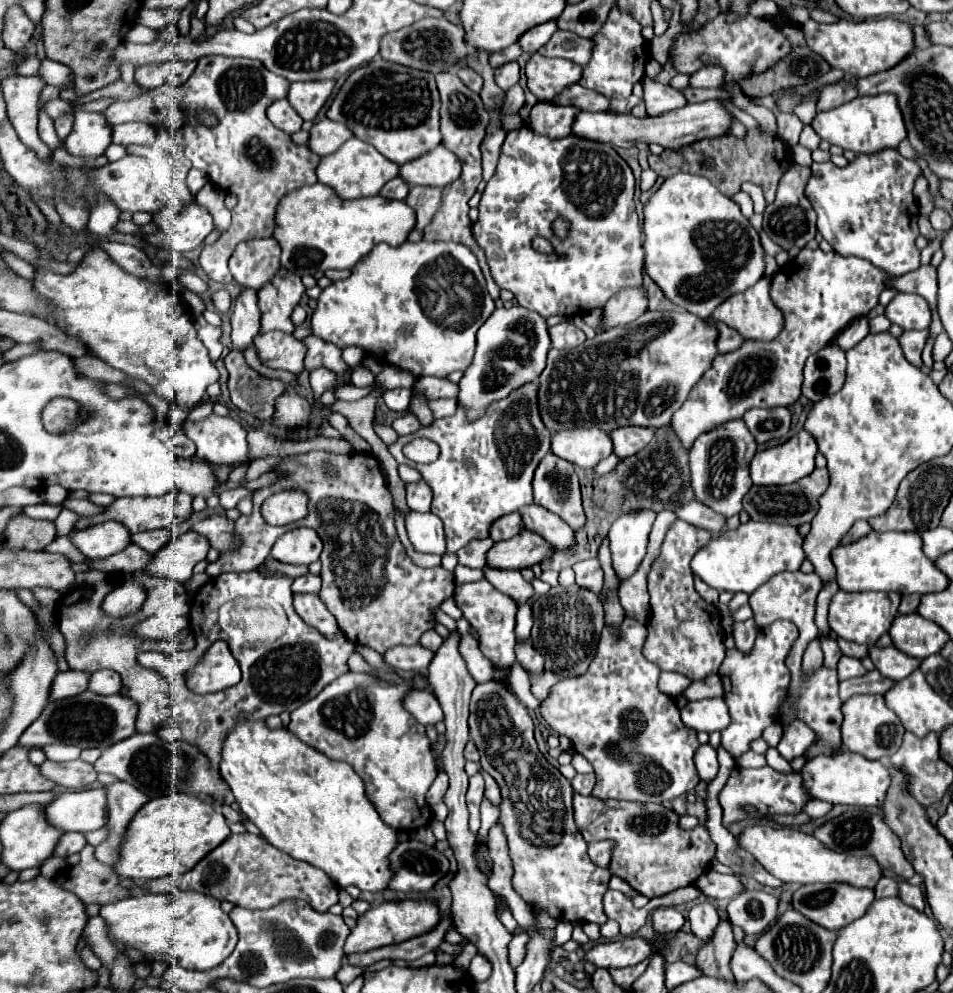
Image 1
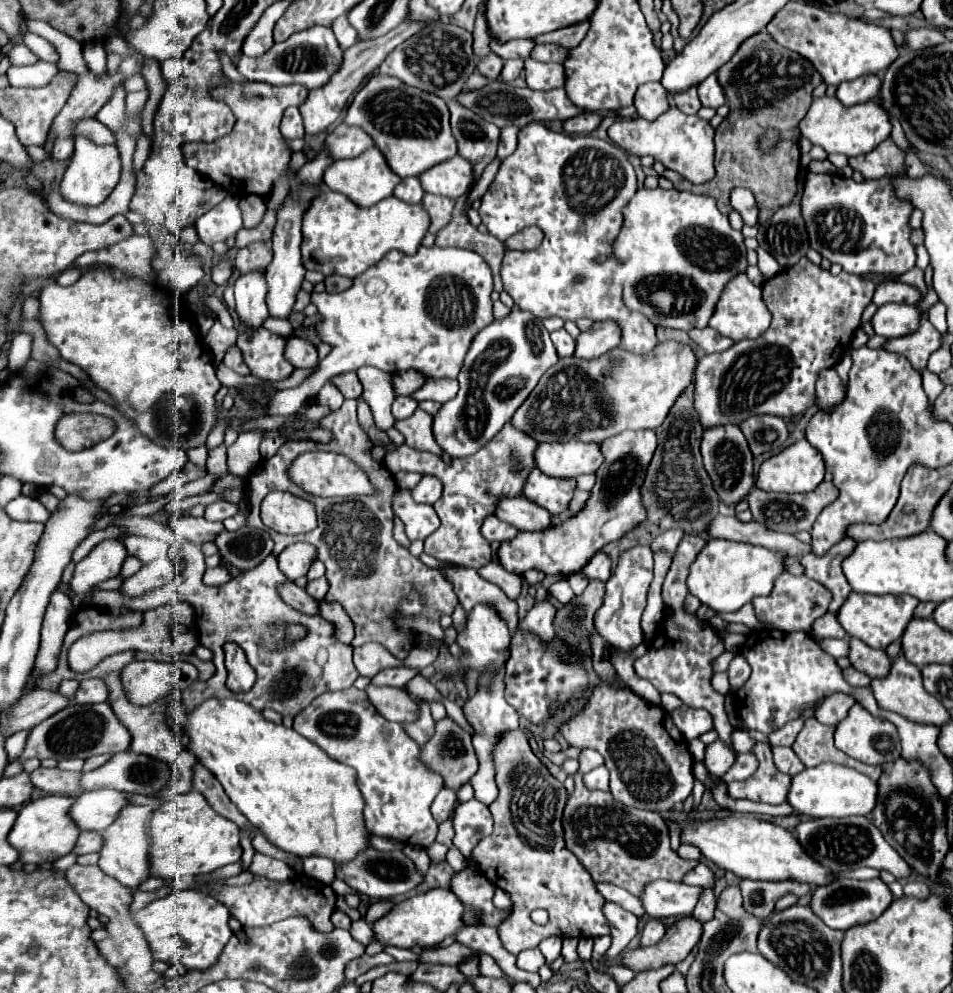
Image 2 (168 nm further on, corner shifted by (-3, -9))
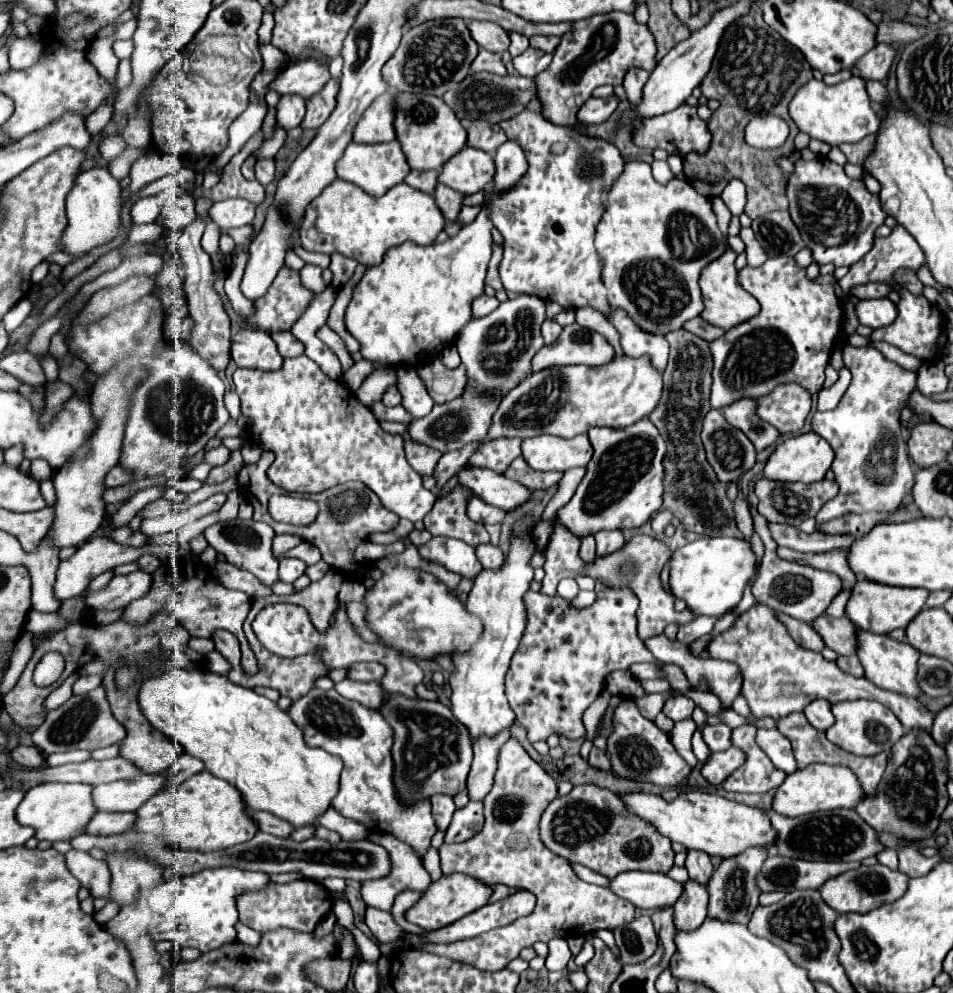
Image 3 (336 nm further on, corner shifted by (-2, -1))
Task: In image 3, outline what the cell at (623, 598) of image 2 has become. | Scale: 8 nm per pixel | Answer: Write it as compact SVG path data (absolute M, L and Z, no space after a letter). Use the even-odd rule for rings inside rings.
M621 585L621 587L605 587L597 593L597 599L591 607L575 611L569 607L569 603L561 597L545 597L543 593L533 593L527 591L525 593L525 611L527 611L527 627L523 633L523 639L517 647L517 653L513 655L511 667L505 675L505 697L515 713L515 717L519 719L519 723L527 729L527 737L531 743L547 739L551 733L559 733L559 735L567 735L569 739L579 739L585 735L585 727L581 721L583 711L597 699L597 695L603 689L603 681L611 671L617 669L629 669L633 663L641 663L641 661L653 661L659 663L659 667L665 671L667 681L671 683L671 687L687 697L691 697L697 707L705 709L705 713L709 717L719 717L723 713L719 699L715 695L709 693L701 693L701 691L691 691L687 677L681 673L681 669L677 669L677 665L667 665L657 661L649 649L645 647L645 643L637 637L637 609L639 609L639 601L635 597L635 593Z

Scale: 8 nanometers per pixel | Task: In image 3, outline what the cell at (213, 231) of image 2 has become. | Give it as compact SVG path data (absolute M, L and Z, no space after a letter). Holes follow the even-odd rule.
M225 199L225 201L217 201L211 205L209 217L221 229L243 227L253 221L255 207L253 207L253 203L249 203L245 199Z

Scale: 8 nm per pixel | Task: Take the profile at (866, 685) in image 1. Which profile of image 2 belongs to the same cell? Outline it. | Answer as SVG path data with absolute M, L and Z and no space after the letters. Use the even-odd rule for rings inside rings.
M836 693L832 697L828 697L826 701L822 701L822 705L816 709L814 717L824 723L824 725L832 725L836 727L848 713L848 709L854 705L856 701L844 693Z

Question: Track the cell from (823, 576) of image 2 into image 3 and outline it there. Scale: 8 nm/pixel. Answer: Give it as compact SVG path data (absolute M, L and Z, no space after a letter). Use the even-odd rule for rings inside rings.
M777 547L777 555L781 559L787 559L787 561L795 561L795 563L801 563L801 565L811 565L811 567L817 567L817 569L831 571L831 573L839 575L839 579L843 581L843 591L849 591L857 583L857 577L853 575L853 571L847 565L845 549L833 549L833 551L827 551L827 553L815 553L813 555L813 553L791 551L787 547Z

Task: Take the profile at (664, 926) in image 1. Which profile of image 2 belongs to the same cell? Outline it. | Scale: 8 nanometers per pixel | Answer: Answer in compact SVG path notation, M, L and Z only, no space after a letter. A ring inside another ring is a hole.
M648 921L646 927L642 929L642 937L640 937L640 947L650 947L656 945L666 933L666 927L662 921Z

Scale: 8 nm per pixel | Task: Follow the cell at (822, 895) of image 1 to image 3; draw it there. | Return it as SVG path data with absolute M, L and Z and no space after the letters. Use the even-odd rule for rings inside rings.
M877 863L873 867L859 867L859 869L853 869L849 873L841 873L839 877L833 877L829 881L825 881L825 885L819 889L823 901L835 909L837 913L869 913L873 909L877 909L879 905L885 905L885 903L893 903L897 901L905 889L907 889L907 877L899 871L891 871L889 867Z

